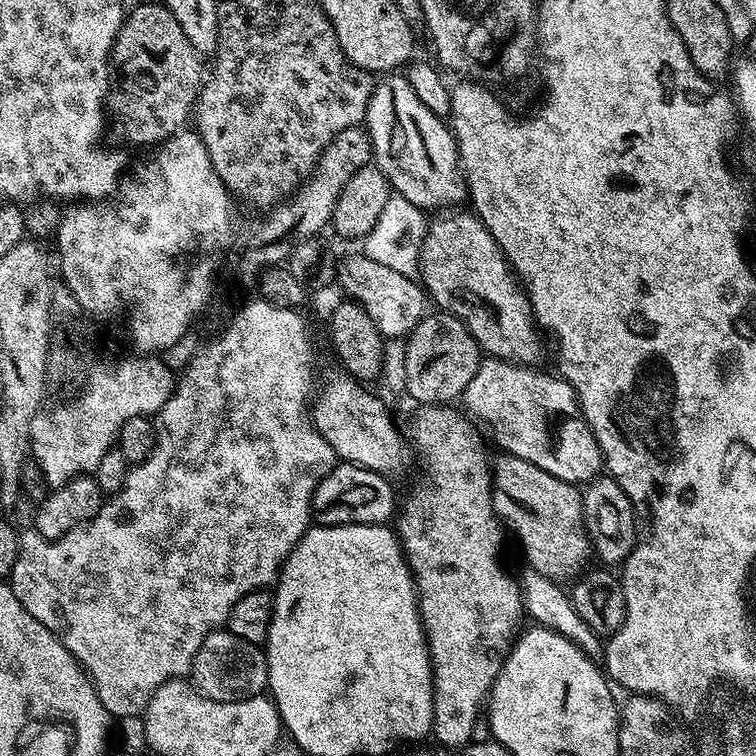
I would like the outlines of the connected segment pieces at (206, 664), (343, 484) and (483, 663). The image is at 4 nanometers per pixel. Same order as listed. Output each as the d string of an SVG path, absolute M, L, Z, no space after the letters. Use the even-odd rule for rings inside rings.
M217 630L198 646L198 654L192 660L190 683L208 700L234 702L248 696L259 696L268 686L268 657L265 649L258 644L242 642L238 634Z
M337 463L336 467L318 482L312 495L312 514L317 525L321 524L383 524L387 525L393 519L398 508L398 496L392 493L389 477L380 476L369 468L359 468L357 464Z
M426 404L417 407L416 413L412 416L408 428L406 424L406 436L410 441L415 455L424 459L424 480L420 480L413 490L412 496L403 497L402 503L398 508L398 515L394 520L394 528L398 533L398 539L401 548L404 550L404 556L408 559L408 568L412 571L412 578L416 582L416 598L420 605L420 620L424 623L424 637L428 640L428 653L432 659L432 693L434 694L434 714L432 715L431 735L436 736L435 743L439 747L449 750L463 750L472 743L476 732L476 719L481 719L482 709L489 699L492 691L492 684L498 678L500 668L504 665L505 655L510 645L515 641L518 635L518 629L521 627L520 619L525 619L524 598L520 581L514 575L504 569L504 560L500 555L504 552L504 536L506 529L497 516L492 505L492 473L490 471L490 456L484 453L484 444L480 441L481 433L477 425L459 407L441 406L438 404Z

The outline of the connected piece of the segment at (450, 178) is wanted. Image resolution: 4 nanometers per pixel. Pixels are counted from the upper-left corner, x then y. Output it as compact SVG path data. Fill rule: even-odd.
M388 74L383 77L384 80L375 85L370 94L370 100L368 102L368 109L364 115L363 127L368 130L368 138L372 143L372 159L374 161L374 166L378 170L382 170L382 174L388 183L392 185L392 191L395 195L406 198L414 206L418 206L421 210L429 210L428 208L436 208L439 204L448 204L444 206L460 206L465 203L466 197L468 195L468 186L464 178L464 169L460 166L460 158L456 150L456 138L452 135L452 129L441 117L430 114L430 110L426 110L426 106L422 106L422 101L418 98L418 94L414 94L414 90L410 86L407 75L404 74Z

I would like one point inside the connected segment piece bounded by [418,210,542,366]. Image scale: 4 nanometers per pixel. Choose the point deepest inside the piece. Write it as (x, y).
(463, 271)

